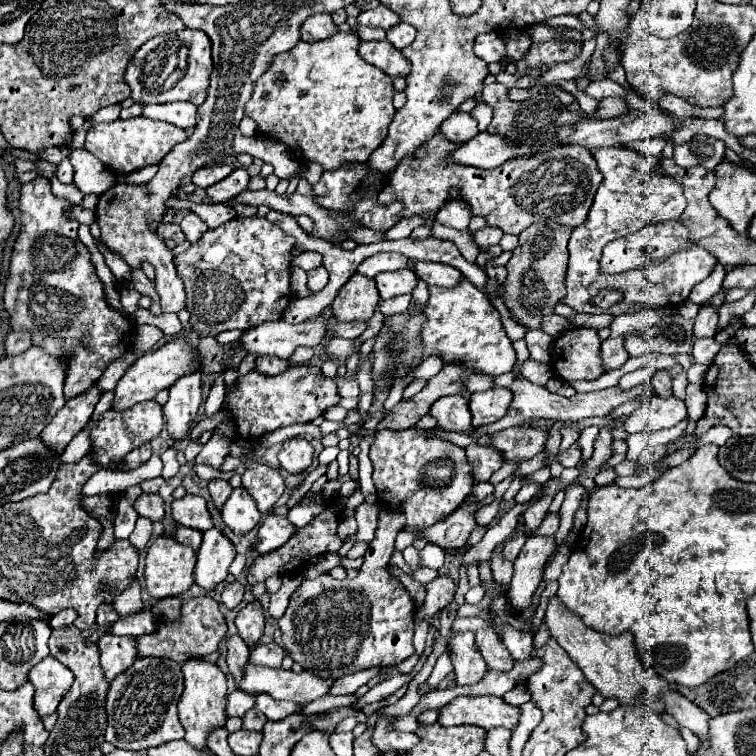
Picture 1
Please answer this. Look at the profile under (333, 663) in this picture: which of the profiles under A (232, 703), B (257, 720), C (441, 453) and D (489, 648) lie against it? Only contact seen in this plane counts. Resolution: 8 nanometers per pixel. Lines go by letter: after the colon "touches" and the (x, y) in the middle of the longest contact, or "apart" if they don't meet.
A: apart
B: apart
C: touches (401, 513)
D: apart

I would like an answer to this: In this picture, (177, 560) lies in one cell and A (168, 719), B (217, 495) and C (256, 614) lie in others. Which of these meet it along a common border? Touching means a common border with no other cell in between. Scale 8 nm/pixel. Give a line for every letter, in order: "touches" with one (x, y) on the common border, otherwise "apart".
A: apart
B: apart
C: apart

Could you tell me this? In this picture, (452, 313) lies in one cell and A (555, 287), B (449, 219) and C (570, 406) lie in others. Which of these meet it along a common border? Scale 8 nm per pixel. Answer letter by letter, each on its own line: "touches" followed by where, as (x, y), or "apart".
A: touches (485, 295)
B: apart
C: touches (503, 373)

